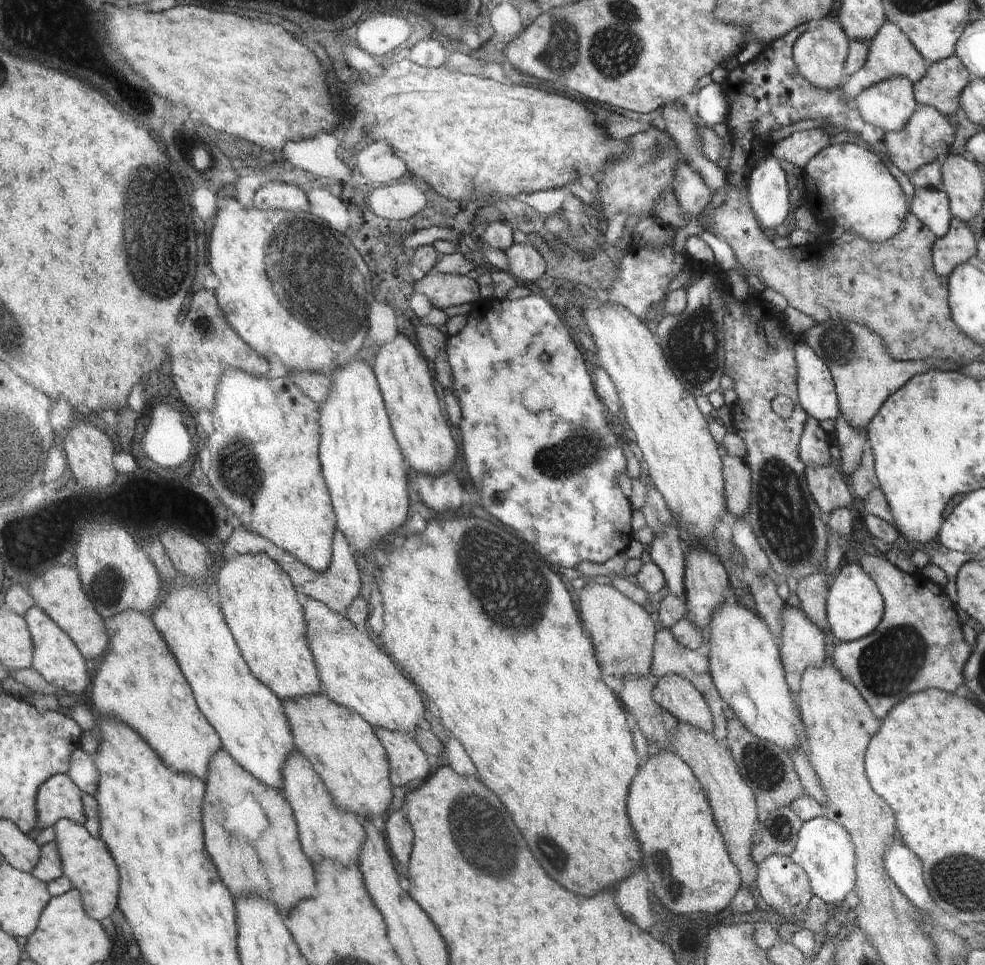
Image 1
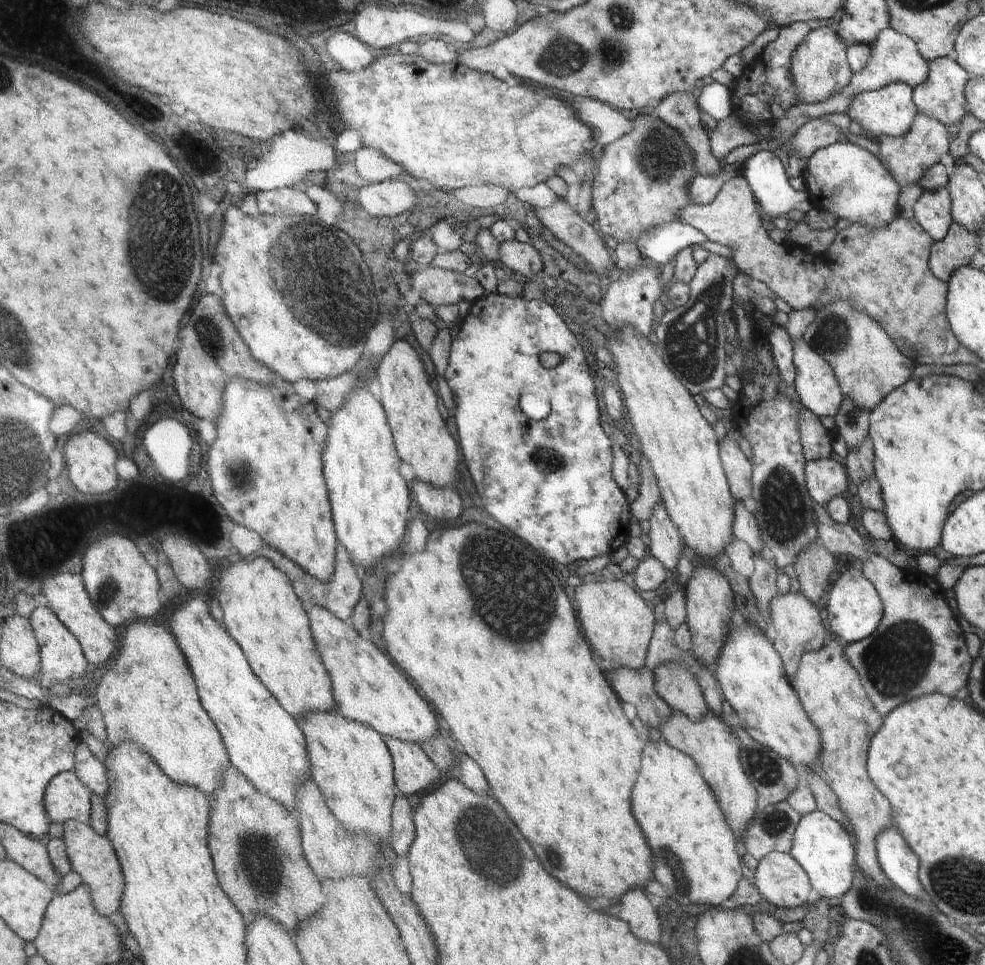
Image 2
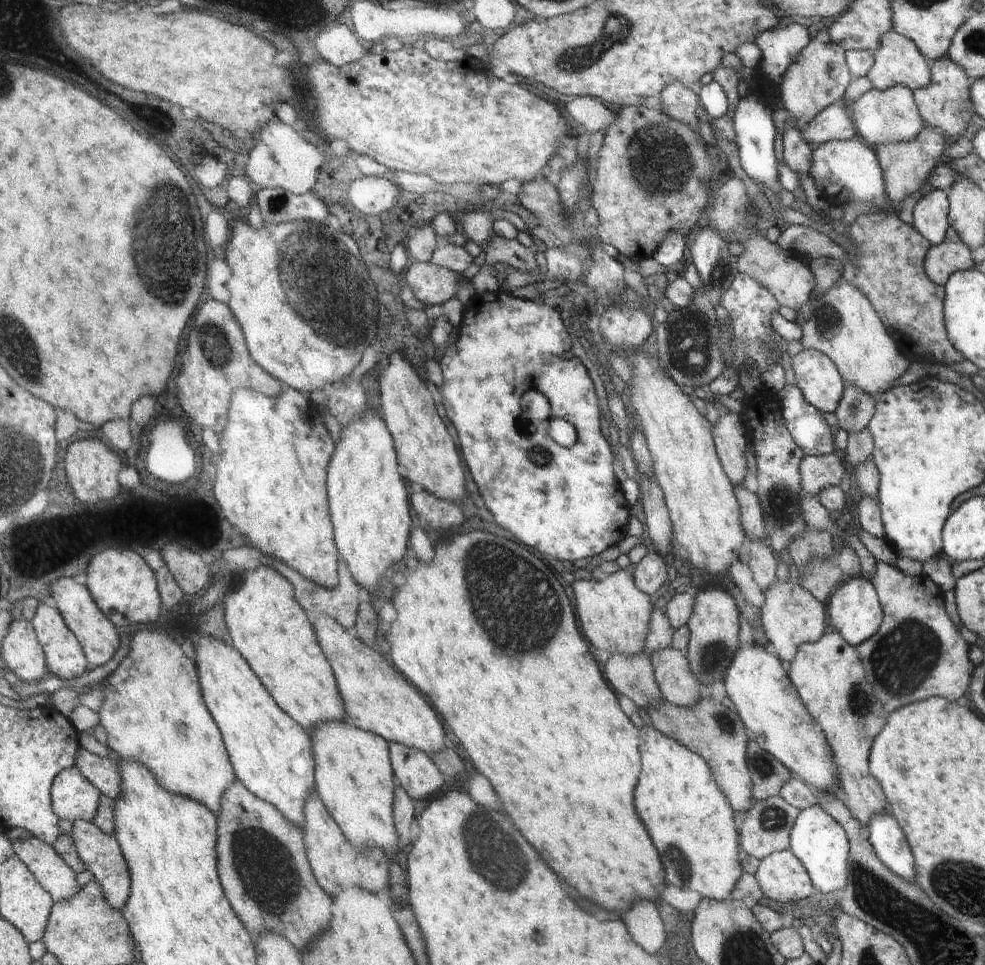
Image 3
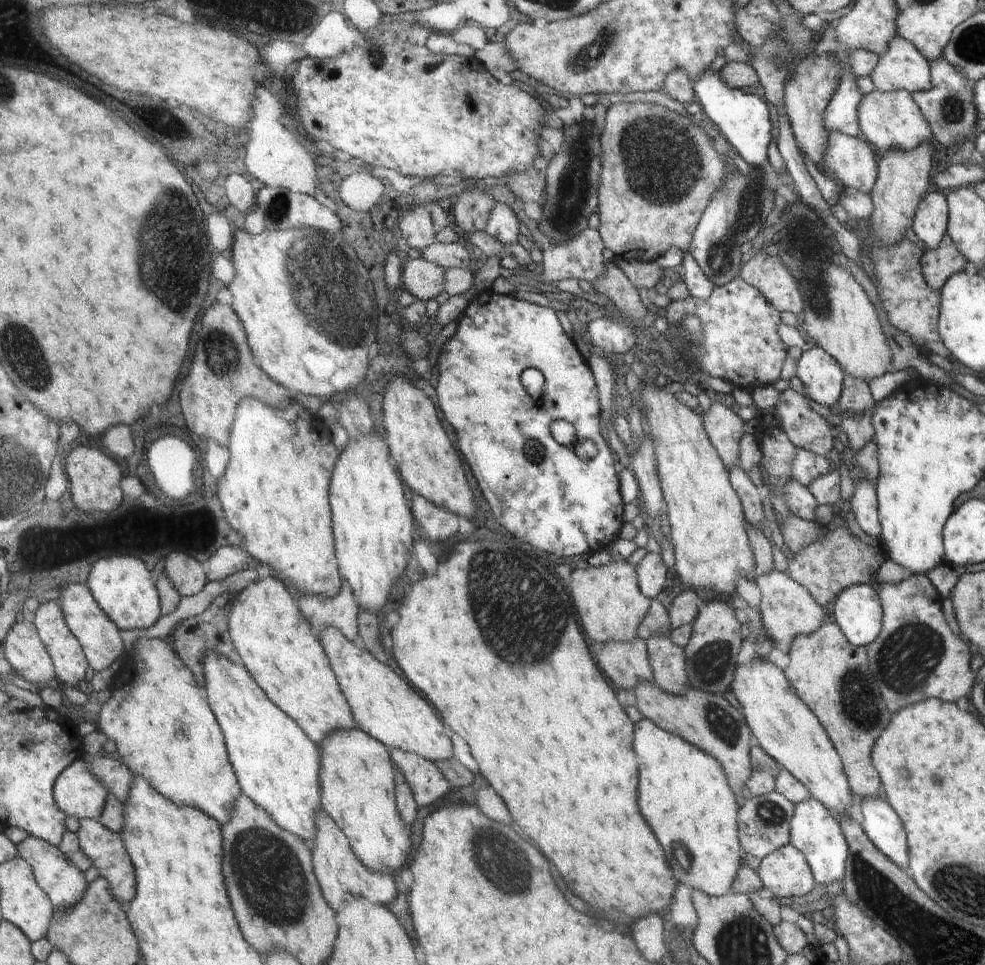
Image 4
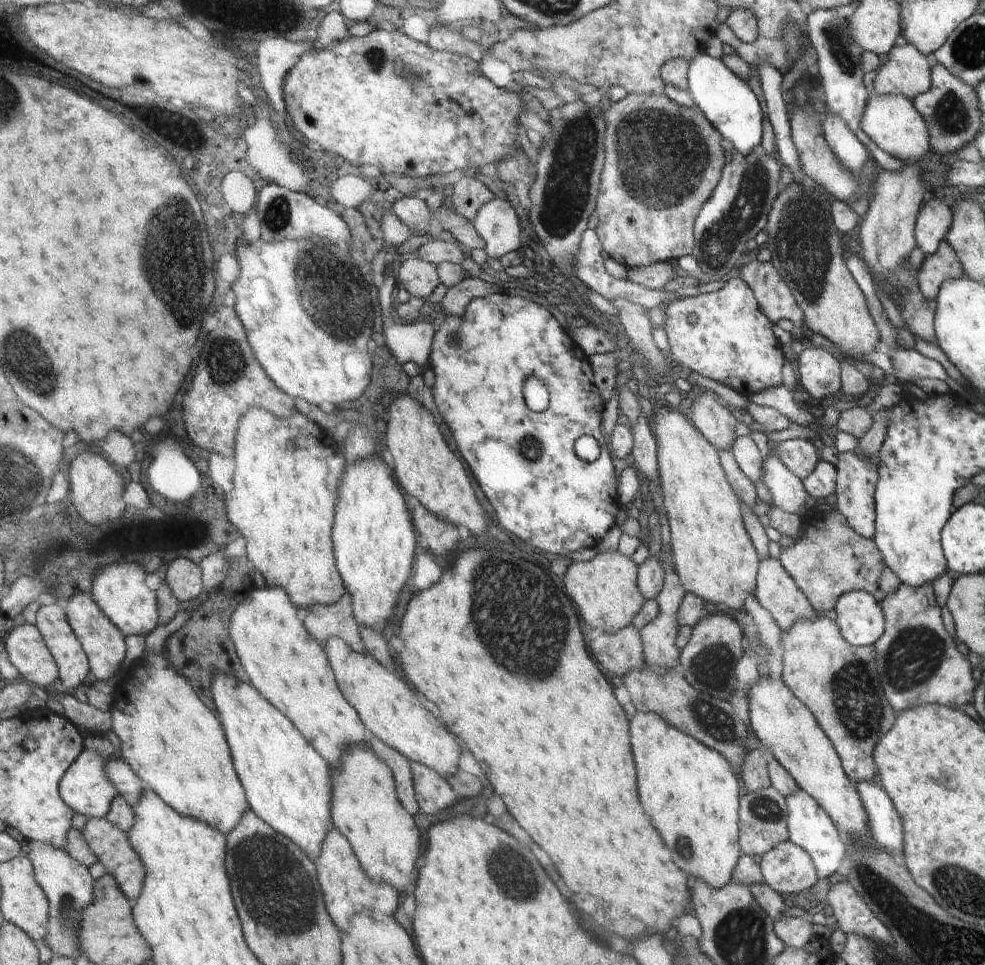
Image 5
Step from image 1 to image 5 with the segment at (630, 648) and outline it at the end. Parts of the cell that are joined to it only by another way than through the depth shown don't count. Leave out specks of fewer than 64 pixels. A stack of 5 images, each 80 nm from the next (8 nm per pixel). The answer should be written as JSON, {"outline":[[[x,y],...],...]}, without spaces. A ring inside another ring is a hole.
{"outline":[[[620,552],[599,553],[588,561],[569,562],[562,578],[570,596],[578,604],[579,611],[590,628],[603,633],[617,633],[632,625],[641,608],[645,606],[645,595],[637,587],[637,572],[640,566]]]}

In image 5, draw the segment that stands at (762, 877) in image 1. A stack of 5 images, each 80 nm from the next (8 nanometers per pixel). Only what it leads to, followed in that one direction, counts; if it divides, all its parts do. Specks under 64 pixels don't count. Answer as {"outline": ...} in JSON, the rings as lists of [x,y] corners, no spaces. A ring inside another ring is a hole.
{"outline":[[[790,840],[778,843],[761,857],[763,882],[777,893],[796,894],[808,890],[819,879],[809,853]]]}

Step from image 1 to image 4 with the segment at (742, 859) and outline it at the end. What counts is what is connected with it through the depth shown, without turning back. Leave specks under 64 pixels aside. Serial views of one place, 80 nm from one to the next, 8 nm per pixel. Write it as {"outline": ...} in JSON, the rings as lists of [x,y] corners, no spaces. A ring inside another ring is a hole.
{"outline":[[[642,682],[635,688],[636,714],[650,719],[666,732],[674,733],[689,741],[717,760],[725,772],[729,785],[736,796],[747,796],[747,783],[753,776],[750,735],[751,730],[741,709],[732,707],[722,695],[687,688],[682,697],[663,691],[654,682]]]}

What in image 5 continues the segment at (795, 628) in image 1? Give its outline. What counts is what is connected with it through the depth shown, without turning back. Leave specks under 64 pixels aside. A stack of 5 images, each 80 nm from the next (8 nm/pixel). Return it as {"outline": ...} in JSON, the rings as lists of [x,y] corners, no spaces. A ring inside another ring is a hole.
{"outline":[[[770,556],[768,559],[761,560],[760,562],[760,570],[757,572],[757,588],[753,595],[770,612],[770,616],[776,620],[778,628],[783,633],[788,632],[793,627],[793,624],[799,620],[813,621],[820,616],[817,609],[813,607],[809,597],[802,592],[797,581],[789,575],[789,572],[786,572],[781,561]]]}

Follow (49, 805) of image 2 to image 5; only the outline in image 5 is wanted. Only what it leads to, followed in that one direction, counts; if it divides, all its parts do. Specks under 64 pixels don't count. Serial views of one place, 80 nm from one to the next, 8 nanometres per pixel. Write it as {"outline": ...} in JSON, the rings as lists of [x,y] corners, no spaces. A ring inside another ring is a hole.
{"outline":[[[85,750],[77,763],[72,764],[62,780],[60,793],[64,802],[74,811],[86,817],[105,818],[111,804],[120,792],[108,776],[108,757],[102,757],[94,750]]]}

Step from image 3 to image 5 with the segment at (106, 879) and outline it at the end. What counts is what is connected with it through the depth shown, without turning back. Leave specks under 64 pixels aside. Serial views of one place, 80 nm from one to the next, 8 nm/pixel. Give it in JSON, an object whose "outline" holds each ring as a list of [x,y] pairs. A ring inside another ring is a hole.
{"outline":[[[87,817],[87,822],[81,832],[84,834],[92,852],[98,856],[98,861],[101,861],[102,866],[106,868],[106,872],[116,878],[117,884],[126,898],[134,902],[140,898],[144,882],[146,882],[146,868],[140,854],[130,842],[129,834],[120,830],[109,820],[100,817]]]}

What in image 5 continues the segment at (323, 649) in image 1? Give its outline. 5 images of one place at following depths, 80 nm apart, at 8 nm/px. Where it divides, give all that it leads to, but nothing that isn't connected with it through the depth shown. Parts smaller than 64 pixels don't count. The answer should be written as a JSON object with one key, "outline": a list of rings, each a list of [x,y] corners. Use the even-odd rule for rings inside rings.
{"outline":[[[328,637],[325,647],[334,672],[337,673],[338,688],[357,709],[369,735],[374,735],[384,744],[393,747],[409,761],[433,768],[443,777],[456,774],[460,746],[396,674],[388,672],[382,663],[376,662],[367,653],[356,652],[340,637]]]}

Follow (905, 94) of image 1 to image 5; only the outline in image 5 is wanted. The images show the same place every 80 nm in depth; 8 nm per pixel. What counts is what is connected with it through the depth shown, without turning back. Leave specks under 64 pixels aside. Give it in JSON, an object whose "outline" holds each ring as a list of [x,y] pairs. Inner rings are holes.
{"outline":[[[870,95],[861,128],[884,152],[904,163],[917,162],[930,149],[928,125],[913,101],[904,95]]]}

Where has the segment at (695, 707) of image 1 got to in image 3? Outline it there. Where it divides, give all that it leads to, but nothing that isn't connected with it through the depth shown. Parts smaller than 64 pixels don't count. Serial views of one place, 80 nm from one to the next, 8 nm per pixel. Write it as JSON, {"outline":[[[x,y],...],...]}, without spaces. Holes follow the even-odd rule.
{"outline":[[[671,646],[654,651],[650,659],[664,700],[686,708],[694,707],[704,696],[704,688],[694,676],[684,652]]]}

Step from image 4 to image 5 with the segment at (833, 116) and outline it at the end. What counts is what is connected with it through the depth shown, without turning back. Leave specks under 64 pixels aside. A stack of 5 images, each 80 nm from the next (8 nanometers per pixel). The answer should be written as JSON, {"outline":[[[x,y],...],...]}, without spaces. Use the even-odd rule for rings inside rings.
{"outline":[[[818,9],[809,12],[807,35],[811,40],[811,46],[818,55],[818,63],[814,70],[827,102],[825,108],[828,113],[842,117],[850,130],[862,140],[862,144],[866,148],[870,148],[874,160],[878,162],[878,168],[898,171],[903,168],[904,162],[890,156],[888,152],[884,152],[873,140],[870,140],[870,137],[861,128],[861,120],[865,112],[864,106],[867,106],[869,98],[868,92],[862,84],[862,70],[860,70],[862,47],[853,40],[849,28],[850,18],[837,16],[833,9]]]}

